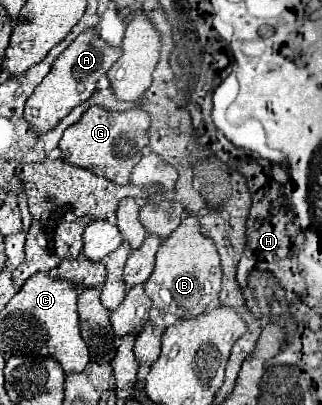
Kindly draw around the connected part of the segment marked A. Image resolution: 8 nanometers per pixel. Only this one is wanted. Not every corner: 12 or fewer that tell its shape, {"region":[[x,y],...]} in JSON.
{"region":[[83,30],[25,104],[35,132],[85,102],[121,56]]}

